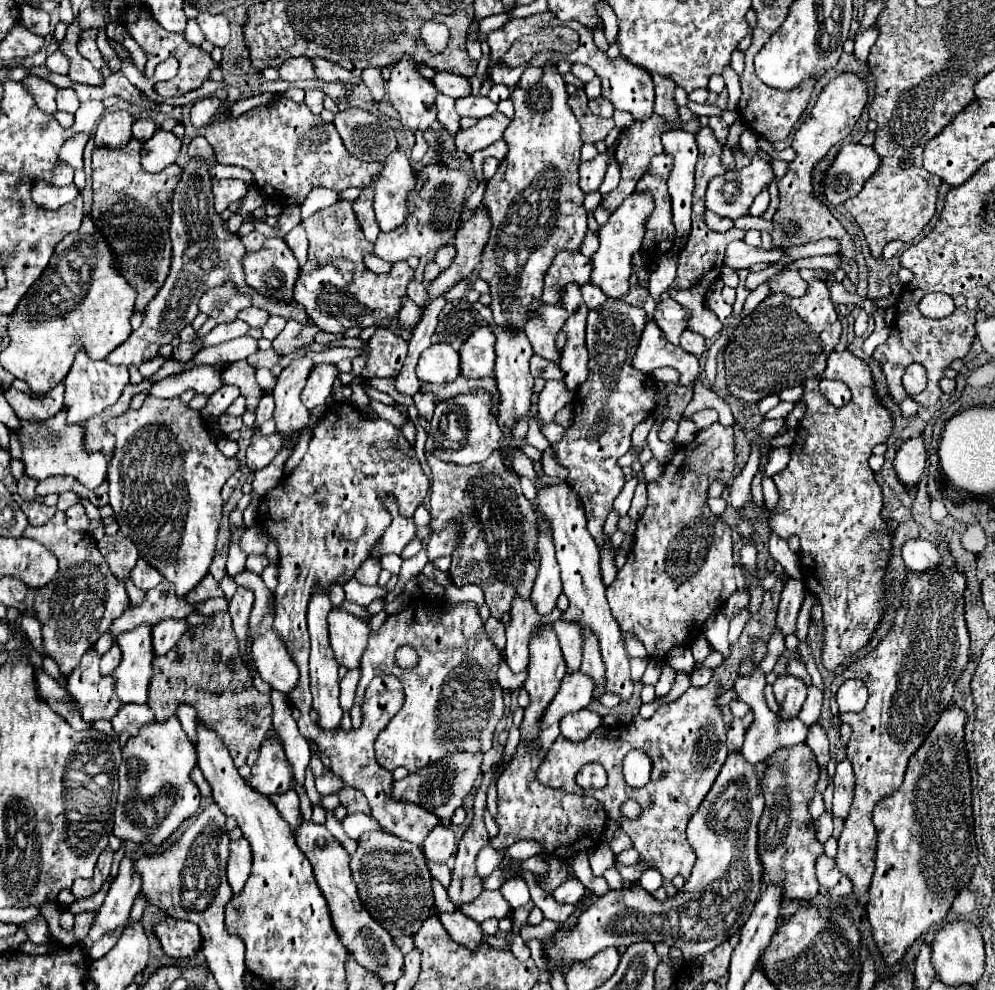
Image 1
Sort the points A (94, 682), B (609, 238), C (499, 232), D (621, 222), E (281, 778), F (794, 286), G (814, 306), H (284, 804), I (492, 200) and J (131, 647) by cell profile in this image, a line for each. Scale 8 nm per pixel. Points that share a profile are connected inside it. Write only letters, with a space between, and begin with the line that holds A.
A
B D
C I
E
F
G
H
J

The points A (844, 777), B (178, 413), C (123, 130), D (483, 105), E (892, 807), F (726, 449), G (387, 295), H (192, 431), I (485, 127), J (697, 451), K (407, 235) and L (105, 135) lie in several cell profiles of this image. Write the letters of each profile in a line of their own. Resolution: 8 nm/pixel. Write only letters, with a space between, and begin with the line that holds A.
A
B H
C L
D
E
F J
G
I
K

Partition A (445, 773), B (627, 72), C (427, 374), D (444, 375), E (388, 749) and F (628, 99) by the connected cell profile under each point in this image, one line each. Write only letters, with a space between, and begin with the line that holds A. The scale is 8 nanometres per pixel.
A
B F
C D
E

